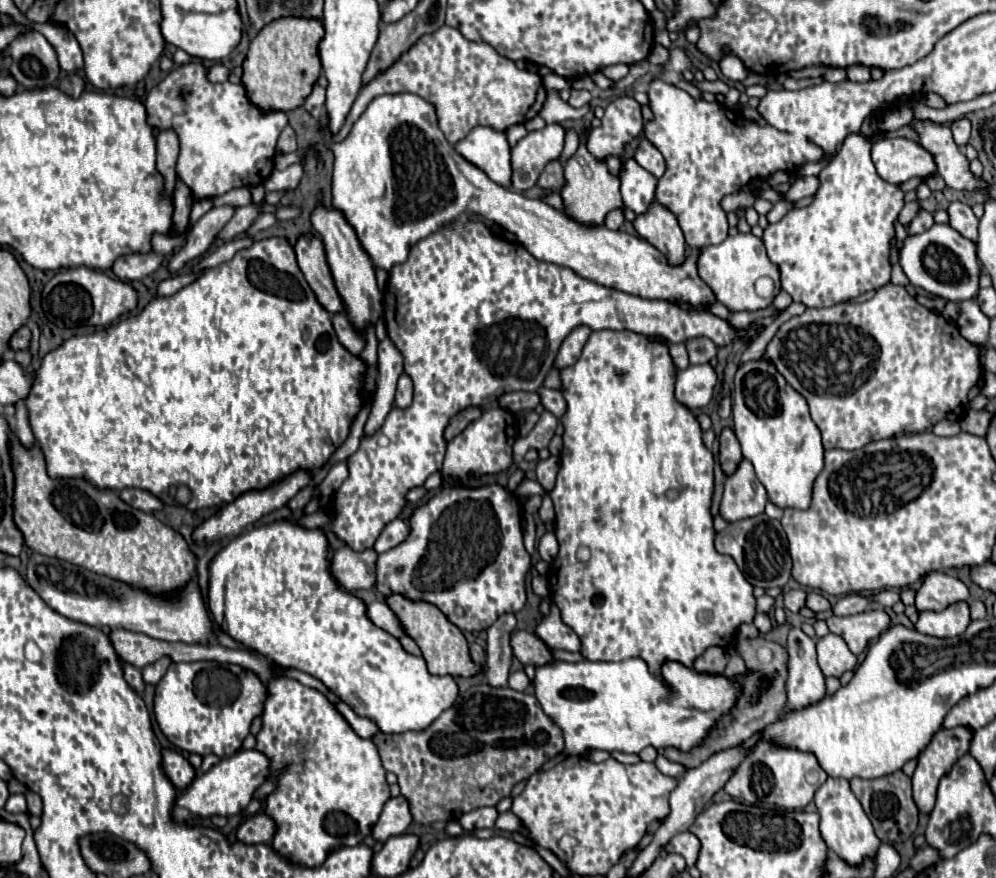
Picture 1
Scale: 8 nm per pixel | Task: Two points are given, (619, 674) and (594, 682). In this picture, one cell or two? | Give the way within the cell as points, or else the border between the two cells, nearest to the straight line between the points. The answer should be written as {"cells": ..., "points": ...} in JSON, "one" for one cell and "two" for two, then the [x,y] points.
{"cells":"one","points":[[596,680]]}

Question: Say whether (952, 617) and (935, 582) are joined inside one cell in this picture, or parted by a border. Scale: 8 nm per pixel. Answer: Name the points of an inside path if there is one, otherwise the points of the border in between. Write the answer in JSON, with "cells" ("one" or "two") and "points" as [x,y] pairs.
{"cells":"two","points":[[920,613],[924,611],[942,612],[945,611],[945,608],[952,607],[953,604],[965,603],[966,601],[969,602]]}

